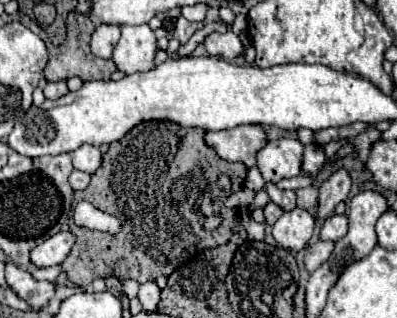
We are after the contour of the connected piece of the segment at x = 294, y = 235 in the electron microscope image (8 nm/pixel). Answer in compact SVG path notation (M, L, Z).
M293 209L285 211L273 225L271 235L281 247L287 247L289 251L301 251L307 241L311 239L315 227L315 217L309 215L305 209Z

